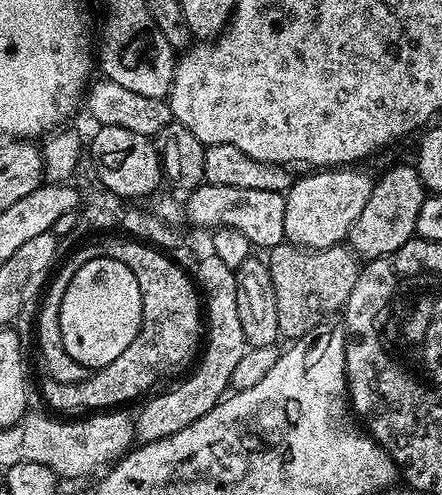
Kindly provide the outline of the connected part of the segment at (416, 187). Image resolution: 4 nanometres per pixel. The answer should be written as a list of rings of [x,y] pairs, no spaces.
[[[414,164],[395,165],[380,181],[378,178],[371,186],[369,203],[365,203],[361,215],[357,215],[349,234],[349,248],[355,252],[355,256],[364,262],[369,262],[397,251],[406,241],[412,240],[416,236],[417,214],[421,211],[424,196],[425,190],[419,178],[418,168]]]

